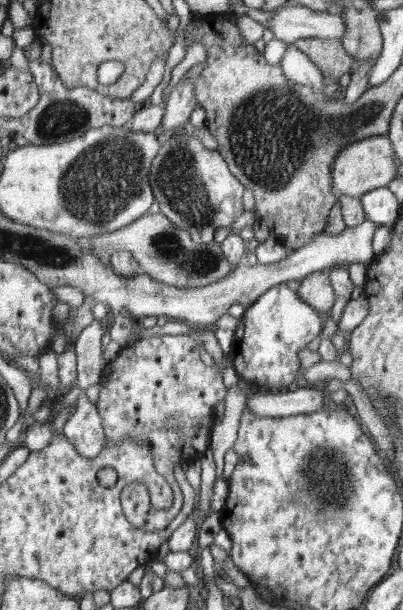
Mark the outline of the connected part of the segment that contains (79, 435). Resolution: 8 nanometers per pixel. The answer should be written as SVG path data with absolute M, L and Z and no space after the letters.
M90 401L76 402L74 413L67 418L62 433L78 454L84 458L96 458L106 438L98 406Z

